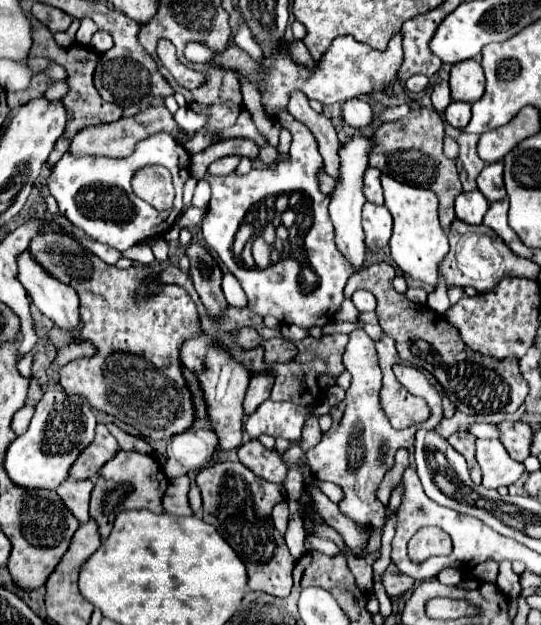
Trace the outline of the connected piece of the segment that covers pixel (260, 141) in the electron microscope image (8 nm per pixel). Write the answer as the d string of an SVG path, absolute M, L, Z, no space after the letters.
M241 111L241 115L239 115L237 123L235 123L233 127L229 127L229 129L223 129L223 131L219 133L219 137L221 137L221 139L245 137L245 139L253 139L259 147L267 147L267 145L269 145L269 143L267 143L267 139L259 133L259 129L255 127L255 123L249 119L249 115L247 115L245 111Z

